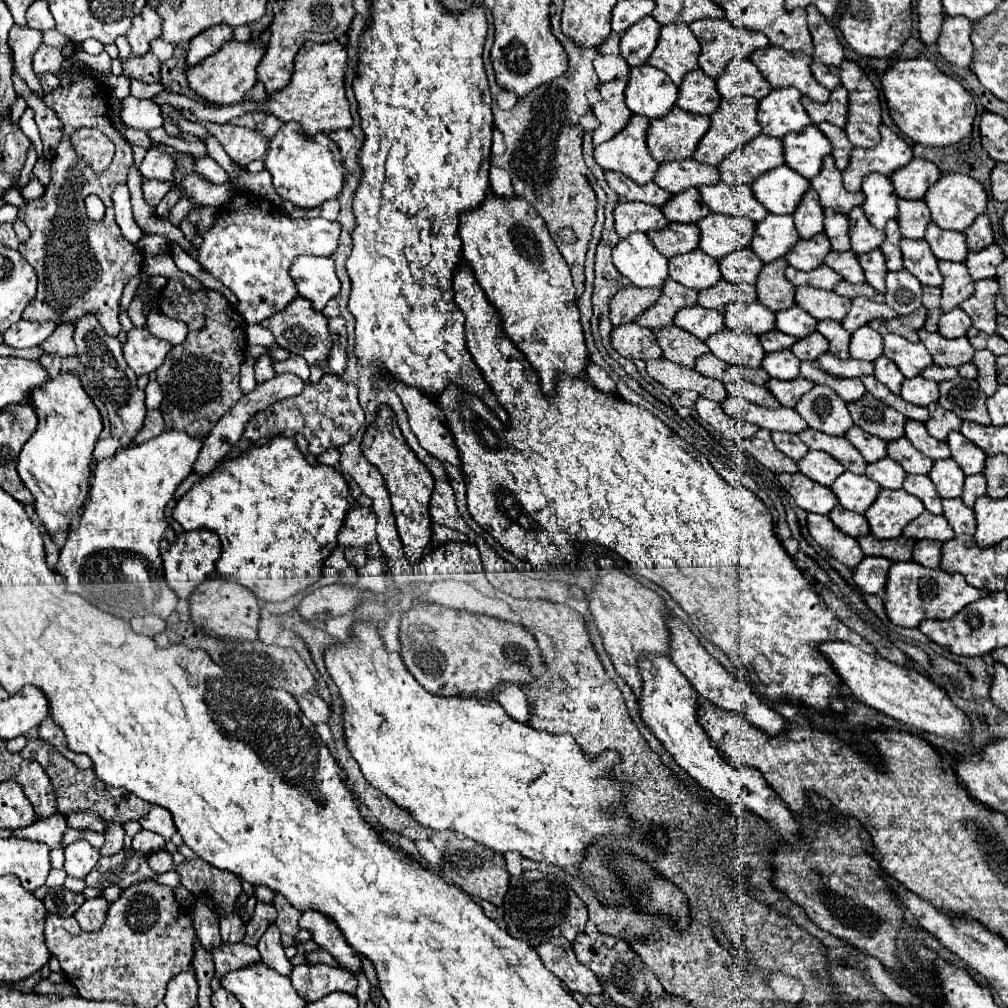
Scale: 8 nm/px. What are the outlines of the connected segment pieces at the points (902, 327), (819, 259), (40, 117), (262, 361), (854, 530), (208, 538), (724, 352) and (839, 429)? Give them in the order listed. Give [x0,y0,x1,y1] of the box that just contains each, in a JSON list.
[[869,307,927,343],[787,233,831,271],[13,75,63,161],[255,355,275,383],[829,505,869,537],[161,529,221,599],[705,329,765,369],[795,385,853,435]]

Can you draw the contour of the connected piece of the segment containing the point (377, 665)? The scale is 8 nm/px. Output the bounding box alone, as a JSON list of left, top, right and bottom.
[325,623,633,875]

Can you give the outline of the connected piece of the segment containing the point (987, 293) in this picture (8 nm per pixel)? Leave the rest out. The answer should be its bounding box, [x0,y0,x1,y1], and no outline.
[963,279,999,333]

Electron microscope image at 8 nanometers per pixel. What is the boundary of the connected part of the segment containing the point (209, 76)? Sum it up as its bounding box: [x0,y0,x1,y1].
[187,39,265,105]

